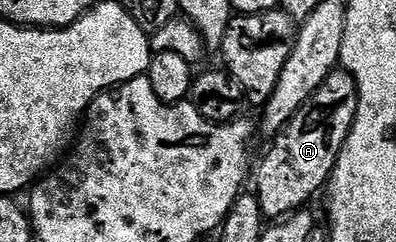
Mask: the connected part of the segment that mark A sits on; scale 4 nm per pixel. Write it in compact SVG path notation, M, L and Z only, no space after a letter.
M343 69L333 71L272 140L261 164L256 164L255 194L266 217L284 217L302 210L317 190L324 188L337 164L357 116L357 82Z

